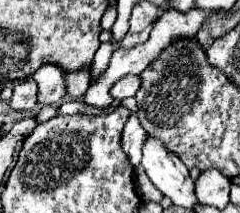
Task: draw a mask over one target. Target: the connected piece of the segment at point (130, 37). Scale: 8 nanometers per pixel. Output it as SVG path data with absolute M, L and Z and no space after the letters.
M147 27L147 29L141 31L141 33L127 33L127 35L119 41L119 45L121 45L121 47L135 47L135 45L141 45L141 43L145 43L145 41L149 39L149 33L151 33L151 27Z

